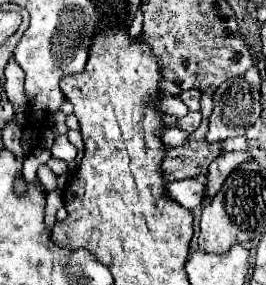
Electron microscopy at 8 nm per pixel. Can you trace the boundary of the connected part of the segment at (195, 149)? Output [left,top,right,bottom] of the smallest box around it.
[164,120,222,182]

